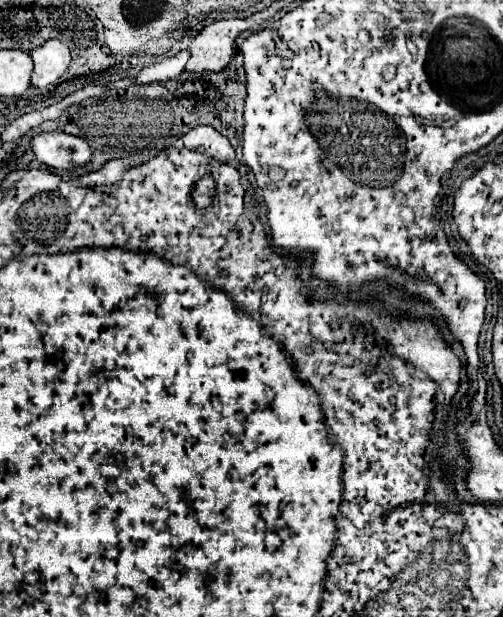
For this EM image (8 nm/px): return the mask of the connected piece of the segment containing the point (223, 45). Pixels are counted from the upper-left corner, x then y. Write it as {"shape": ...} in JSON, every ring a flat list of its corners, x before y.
{"shape":[[253,16,227,18,207,24,189,44,191,58,185,64,187,72,219,72,233,58,233,46,241,30,253,28]]}

